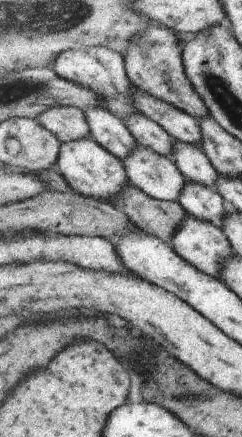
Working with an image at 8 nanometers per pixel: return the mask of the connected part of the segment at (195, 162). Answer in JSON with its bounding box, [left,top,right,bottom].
[172,141,220,188]

